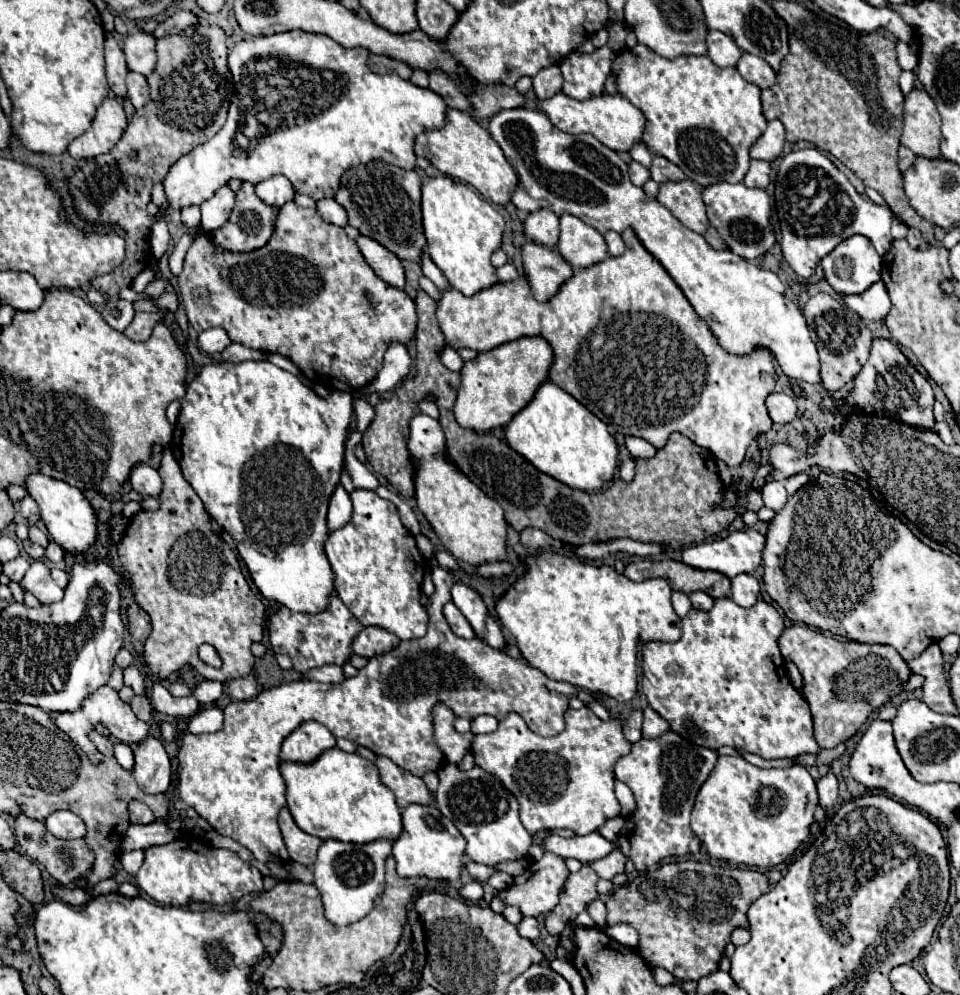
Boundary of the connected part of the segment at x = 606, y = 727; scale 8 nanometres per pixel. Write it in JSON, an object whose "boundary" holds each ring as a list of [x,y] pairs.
{"boundary":[[[586,706],[582,710],[566,710],[566,728],[552,738],[542,738],[532,734],[526,722],[518,714],[508,714],[500,720],[498,728],[490,734],[478,734],[472,742],[472,752],[476,764],[486,772],[496,774],[502,784],[518,798],[520,802],[520,820],[530,834],[538,834],[550,826],[572,830],[576,836],[586,836],[598,830],[606,820],[620,814],[620,804],[614,796],[614,776],[612,768],[618,758],[628,754],[630,742],[622,734],[622,724],[618,720],[602,722]]]}

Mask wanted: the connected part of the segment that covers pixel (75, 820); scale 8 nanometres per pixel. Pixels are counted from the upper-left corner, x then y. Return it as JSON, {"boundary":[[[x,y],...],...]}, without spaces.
{"boundary":[[[54,812],[46,818],[48,830],[60,838],[84,838],[86,824],[72,812]]]}

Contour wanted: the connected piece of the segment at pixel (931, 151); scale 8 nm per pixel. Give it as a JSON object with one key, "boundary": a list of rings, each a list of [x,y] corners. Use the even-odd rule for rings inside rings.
{"boundary":[[[914,88],[910,94],[906,94],[904,130],[900,136],[900,144],[910,148],[916,156],[938,158],[940,128],[942,118],[928,92],[924,88]]]}

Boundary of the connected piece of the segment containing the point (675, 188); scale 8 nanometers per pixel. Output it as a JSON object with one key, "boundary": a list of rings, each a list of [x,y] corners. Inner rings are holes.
{"boundary":[[[692,180],[682,182],[664,182],[656,196],[662,206],[666,206],[686,228],[704,234],[708,224],[704,202],[700,200],[700,190]]]}

